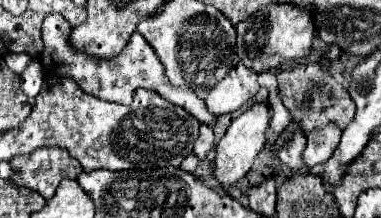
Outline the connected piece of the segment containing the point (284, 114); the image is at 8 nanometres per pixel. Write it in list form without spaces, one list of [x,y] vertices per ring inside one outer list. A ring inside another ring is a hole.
[[[272,91],[268,101],[270,101],[270,109],[272,109],[272,121],[270,121],[270,133],[272,135],[266,141],[266,147],[270,147],[270,143],[274,139],[278,139],[278,131],[282,131],[282,127],[286,127],[286,123],[290,121],[290,111],[284,107],[278,91]]]

